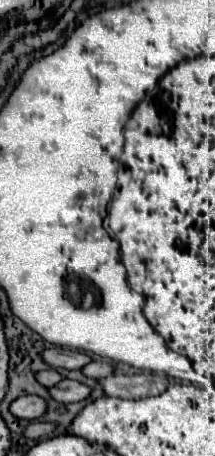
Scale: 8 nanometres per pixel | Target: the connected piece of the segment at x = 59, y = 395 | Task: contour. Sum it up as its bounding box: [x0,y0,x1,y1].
[50,380,90,404]

